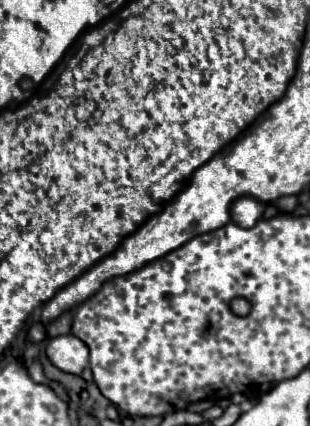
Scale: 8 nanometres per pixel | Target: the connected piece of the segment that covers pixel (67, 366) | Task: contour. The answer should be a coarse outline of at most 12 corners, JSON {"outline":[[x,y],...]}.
{"outline":[[66,334],[48,342],[46,356],[58,370],[80,374],[88,346]]}

